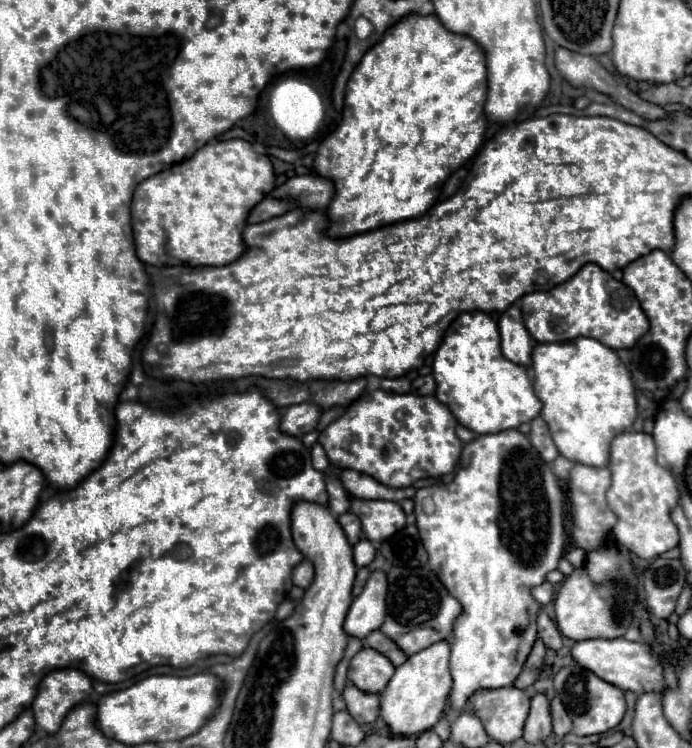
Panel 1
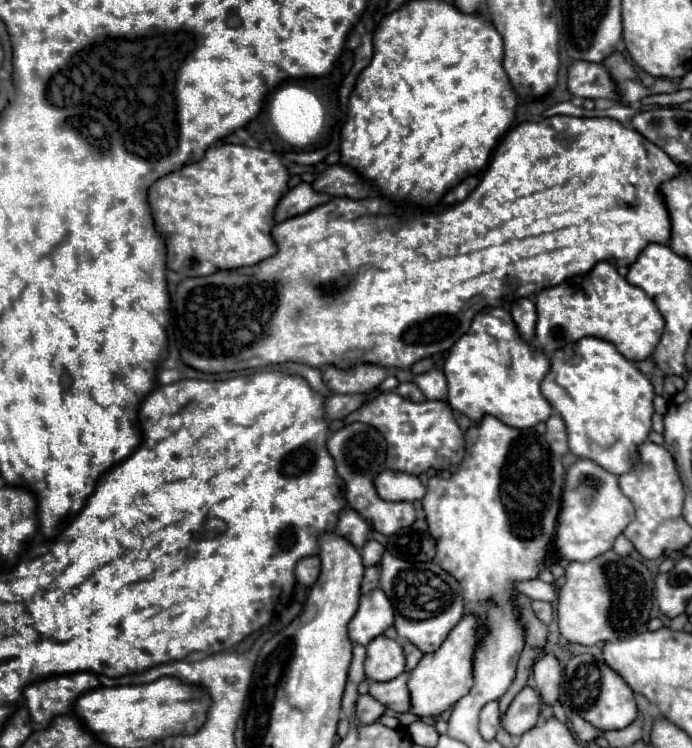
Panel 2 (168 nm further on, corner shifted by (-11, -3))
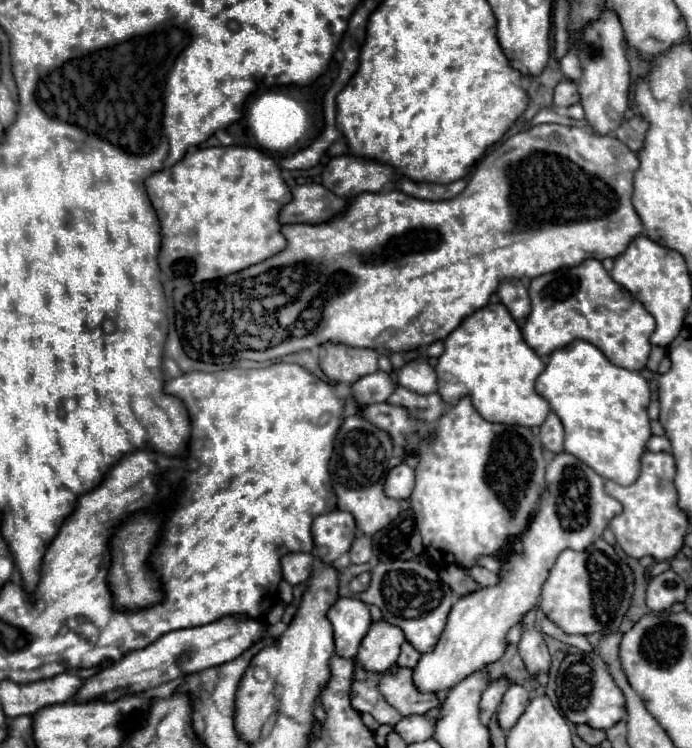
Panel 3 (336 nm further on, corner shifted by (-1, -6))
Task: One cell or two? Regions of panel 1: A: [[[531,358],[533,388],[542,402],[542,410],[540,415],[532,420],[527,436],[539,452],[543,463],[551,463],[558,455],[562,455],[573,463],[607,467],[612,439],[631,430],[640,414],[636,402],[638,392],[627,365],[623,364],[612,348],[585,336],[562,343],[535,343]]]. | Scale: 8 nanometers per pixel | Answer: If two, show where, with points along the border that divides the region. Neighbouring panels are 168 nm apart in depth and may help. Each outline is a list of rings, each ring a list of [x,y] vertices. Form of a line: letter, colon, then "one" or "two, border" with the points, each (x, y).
A: two, border (540, 414), (547, 425), (559, 454)

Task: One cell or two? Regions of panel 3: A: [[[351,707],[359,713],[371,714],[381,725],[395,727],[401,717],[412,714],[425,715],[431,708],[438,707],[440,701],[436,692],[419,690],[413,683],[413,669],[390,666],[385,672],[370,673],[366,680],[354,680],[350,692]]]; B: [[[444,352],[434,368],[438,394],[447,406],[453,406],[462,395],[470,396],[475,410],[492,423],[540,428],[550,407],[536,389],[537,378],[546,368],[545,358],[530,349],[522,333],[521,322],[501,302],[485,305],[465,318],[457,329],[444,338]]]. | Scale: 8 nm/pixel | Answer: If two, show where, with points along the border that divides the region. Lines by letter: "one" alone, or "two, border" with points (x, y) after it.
A: two, border (400, 667), (395, 672), (386, 674), (378, 682), (377, 687), (382, 696), (402, 716)
B: one

